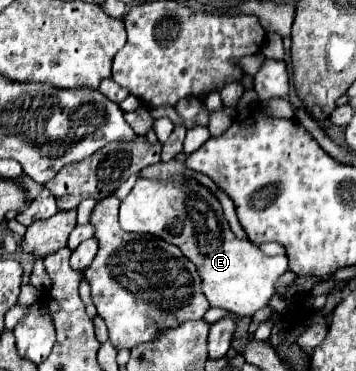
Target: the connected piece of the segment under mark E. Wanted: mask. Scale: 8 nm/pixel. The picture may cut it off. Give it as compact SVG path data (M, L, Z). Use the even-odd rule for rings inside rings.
M175 176L173 180L149 180L139 178L133 186L133 190L127 194L125 200L121 200L119 208L119 224L127 232L145 232L161 236L163 240L179 246L183 254L197 266L201 280L203 280L203 294L207 296L209 304L215 308L223 308L237 316L249 316L269 304L269 300L275 296L275 284L281 278L281 274L287 272L287 256L265 256L259 252L259 248L247 240L235 238L231 232L219 200L213 196L209 188L199 184L193 178L187 176Z

